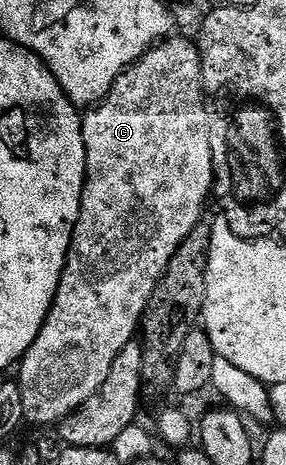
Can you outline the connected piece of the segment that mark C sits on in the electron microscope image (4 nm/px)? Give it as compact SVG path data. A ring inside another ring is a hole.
M171 36L150 51L138 62L132 63L126 73L121 74L112 84L112 88L106 97L97 106L87 109L82 119L82 131L84 132L84 148L86 149L86 183L82 193L82 207L80 208L80 220L74 225L74 235L70 241L70 251L66 257L66 267L60 280L60 288L54 297L52 308L28 352L20 363L22 371L16 375L18 387L22 389L24 396L24 412L26 422L34 426L57 427L69 414L75 414L78 406L84 404L108 380L108 371L112 369L112 360L120 356L128 343L135 341L140 330L140 323L144 312L150 303L152 292L156 292L158 282L164 276L172 256L176 256L176 248L184 244L184 240L203 221L206 210L206 201L211 201L214 189L214 161L212 160L212 144L210 143L210 129L208 128L208 112L206 100L202 89L202 54L197 45L186 38Z

